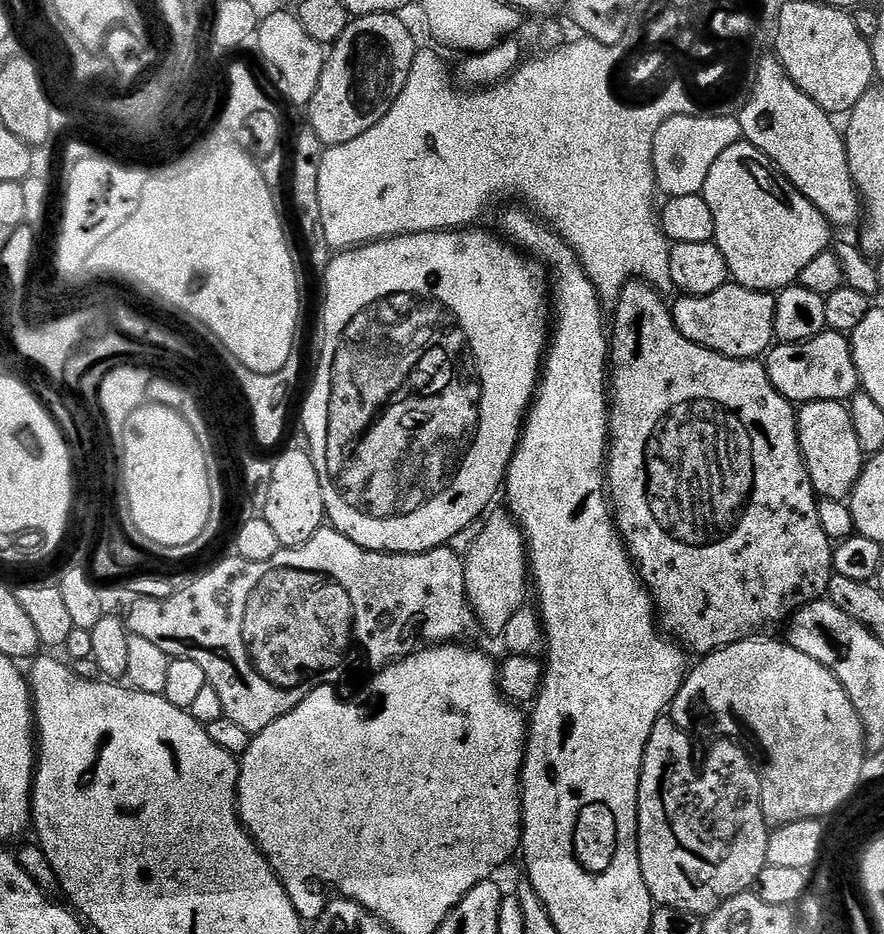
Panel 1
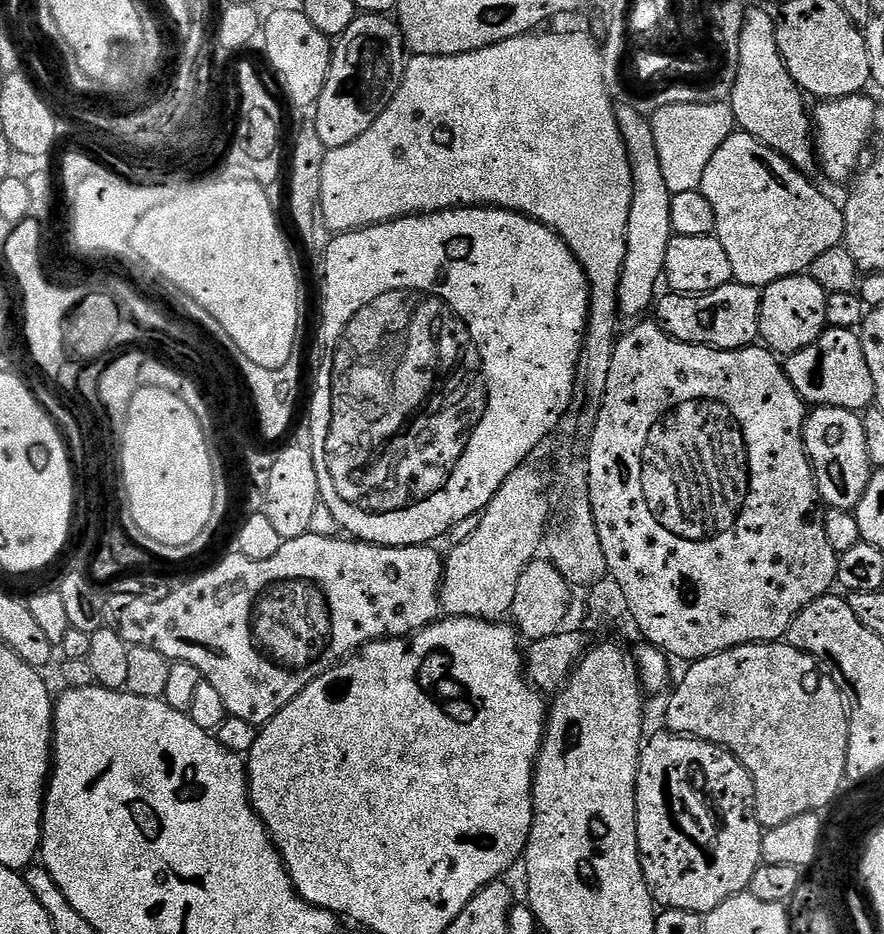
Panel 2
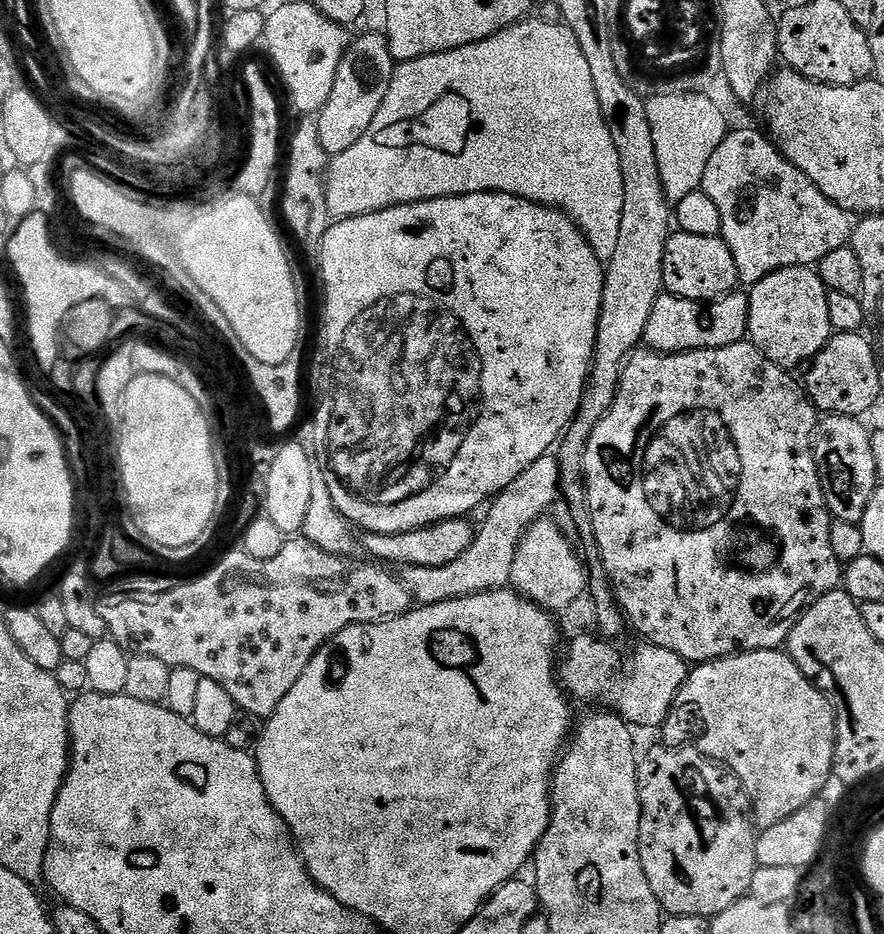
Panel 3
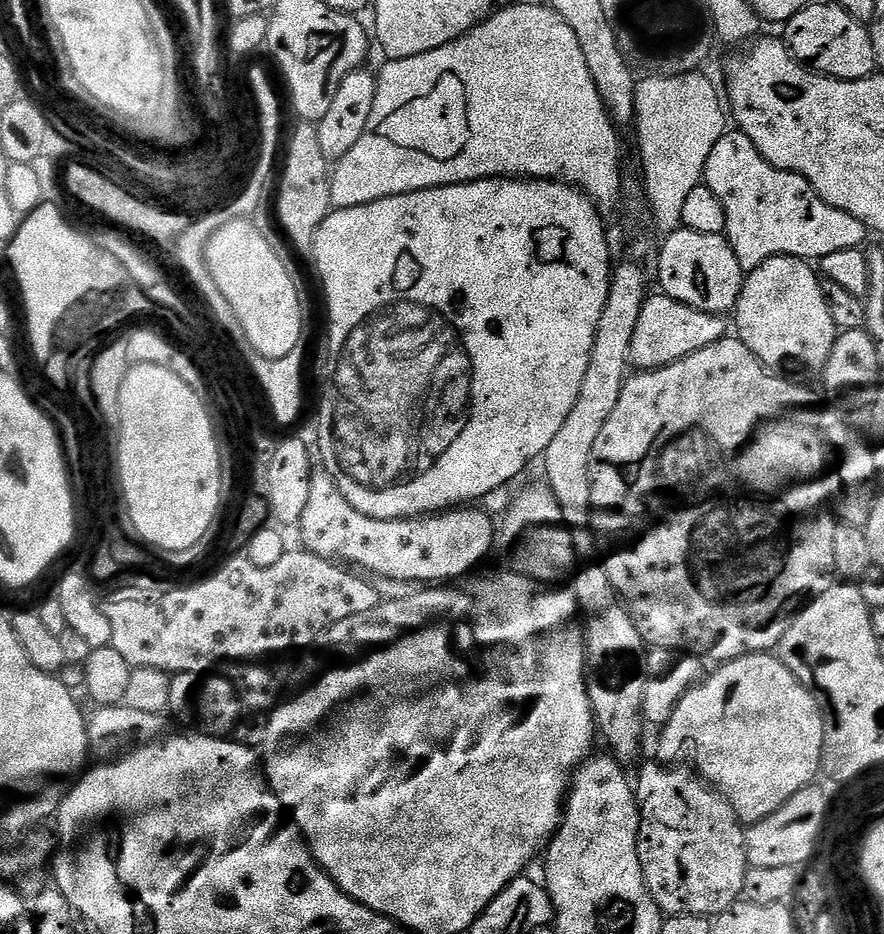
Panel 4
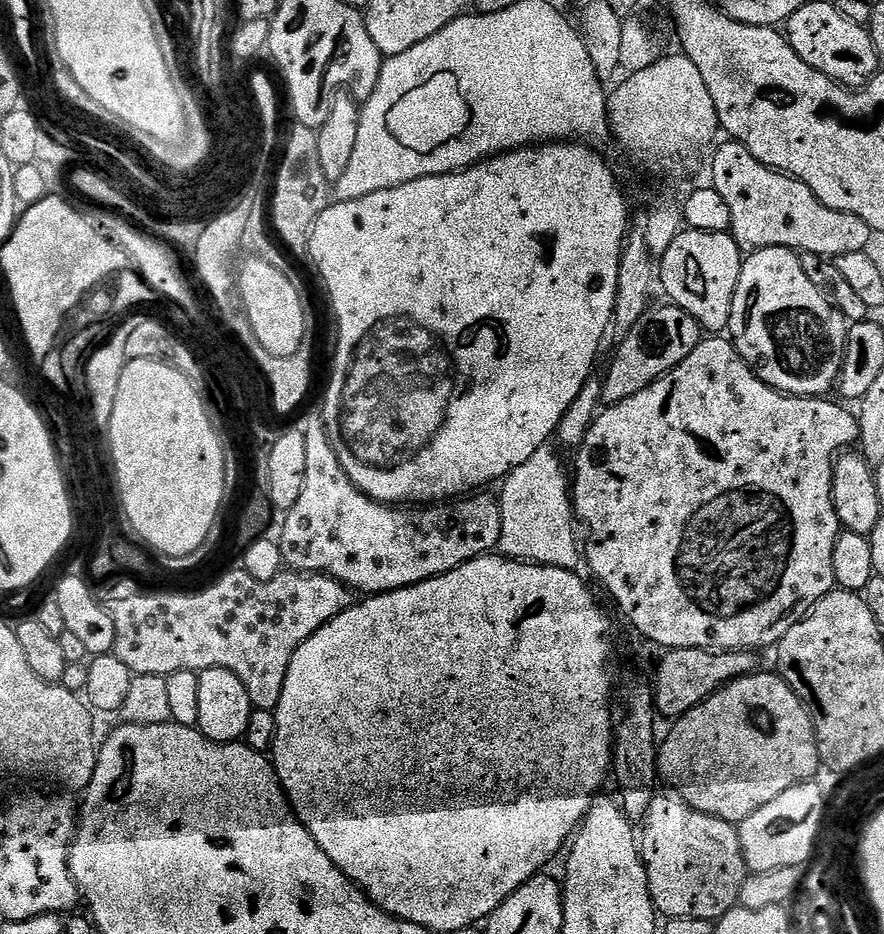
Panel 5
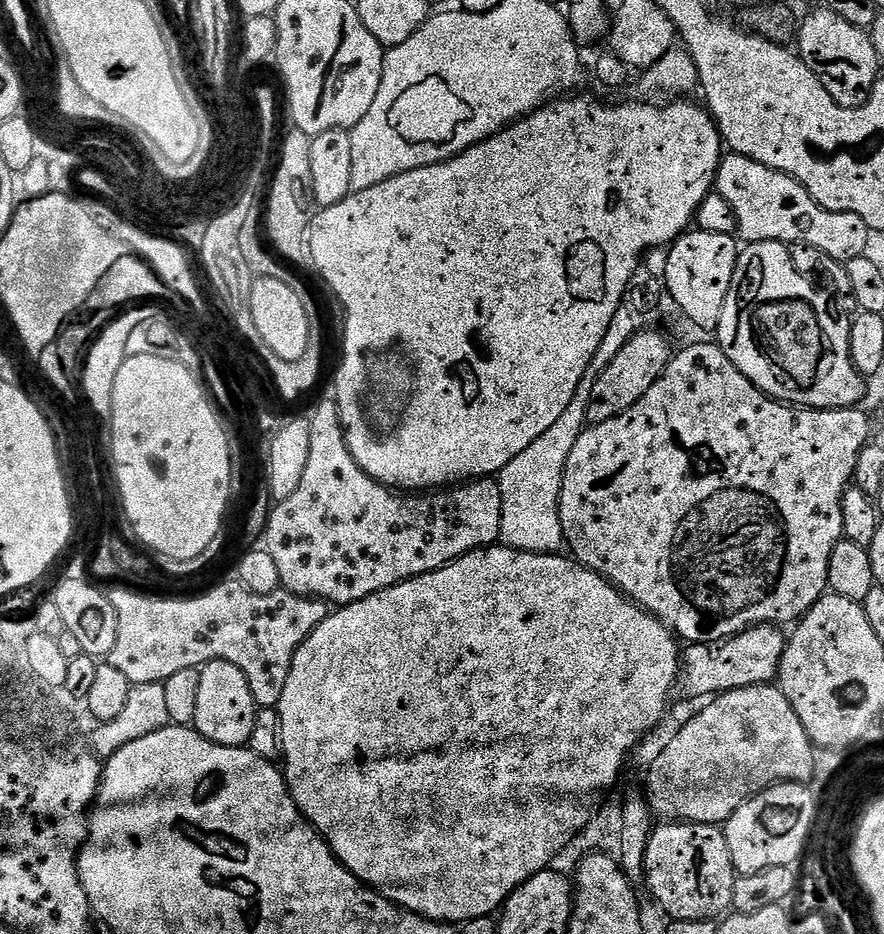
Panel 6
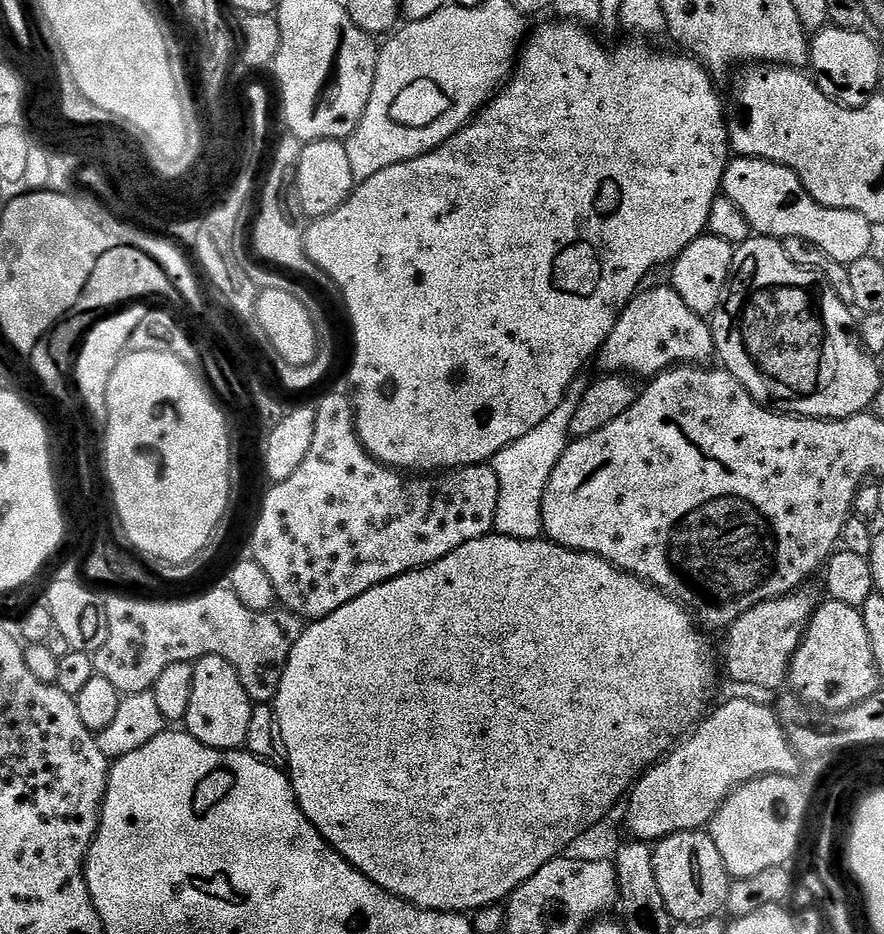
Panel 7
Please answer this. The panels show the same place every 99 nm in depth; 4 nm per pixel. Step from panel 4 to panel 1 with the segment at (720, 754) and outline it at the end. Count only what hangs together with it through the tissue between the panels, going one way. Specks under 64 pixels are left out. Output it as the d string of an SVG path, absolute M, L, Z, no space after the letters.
M753 638L750 640L739 640L733 644L728 644L716 652L709 652L707 656L699 661L700 665L696 669L689 671L684 678L684 684L678 690L678 694L670 705L670 715L673 722L679 728L691 729L692 711L699 704L705 704L708 712L712 715L712 720L716 723L716 728L720 731L719 735L724 738L731 738L733 741L740 742L748 740L753 736L756 744L760 747L760 760L758 756L758 771L760 774L760 789L762 790L762 814L768 824L774 824L777 828L785 826L788 821L811 816L816 813L828 812L829 809L835 808L836 804L844 800L849 792L852 792L853 785L856 784L857 776L860 773L860 729L863 727L858 718L858 710L854 710L854 702L846 694L846 690L838 682L838 678L822 662L814 662L810 654L802 654L802 650L794 650L783 639L780 640L760 640L764 638Z

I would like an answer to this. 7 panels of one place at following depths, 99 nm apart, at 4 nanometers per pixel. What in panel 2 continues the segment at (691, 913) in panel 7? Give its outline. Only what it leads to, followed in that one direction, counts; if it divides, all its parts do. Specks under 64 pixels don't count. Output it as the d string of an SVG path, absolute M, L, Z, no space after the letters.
M661 730L657 736L649 735L643 741L640 749L640 765L636 779L636 833L638 834L638 850L642 862L642 874L646 878L649 890L652 891L653 901L661 909L677 908L707 914L722 906L731 896L738 896L748 892L750 878L754 878L754 870L758 870L762 863L762 842L765 829L761 828L756 817L756 787L742 762L730 750L708 740L697 740L691 736L681 736L674 732Z

